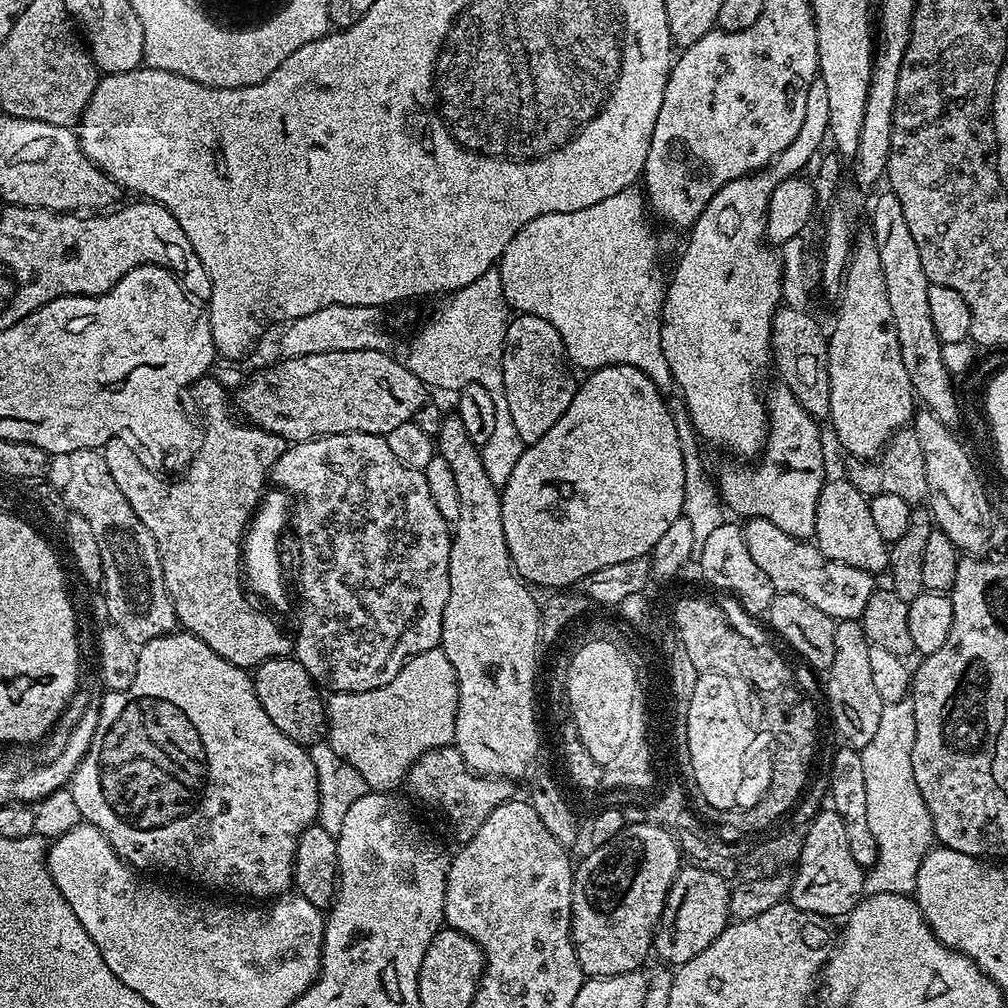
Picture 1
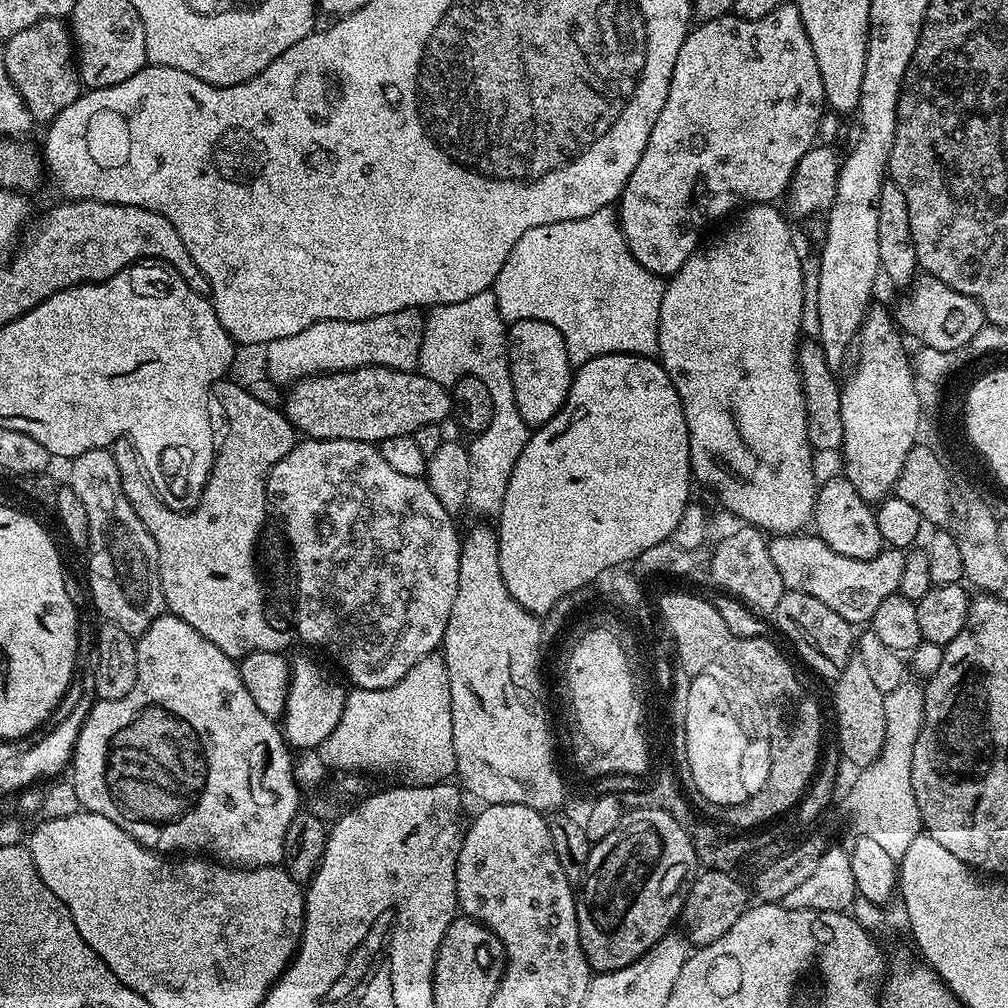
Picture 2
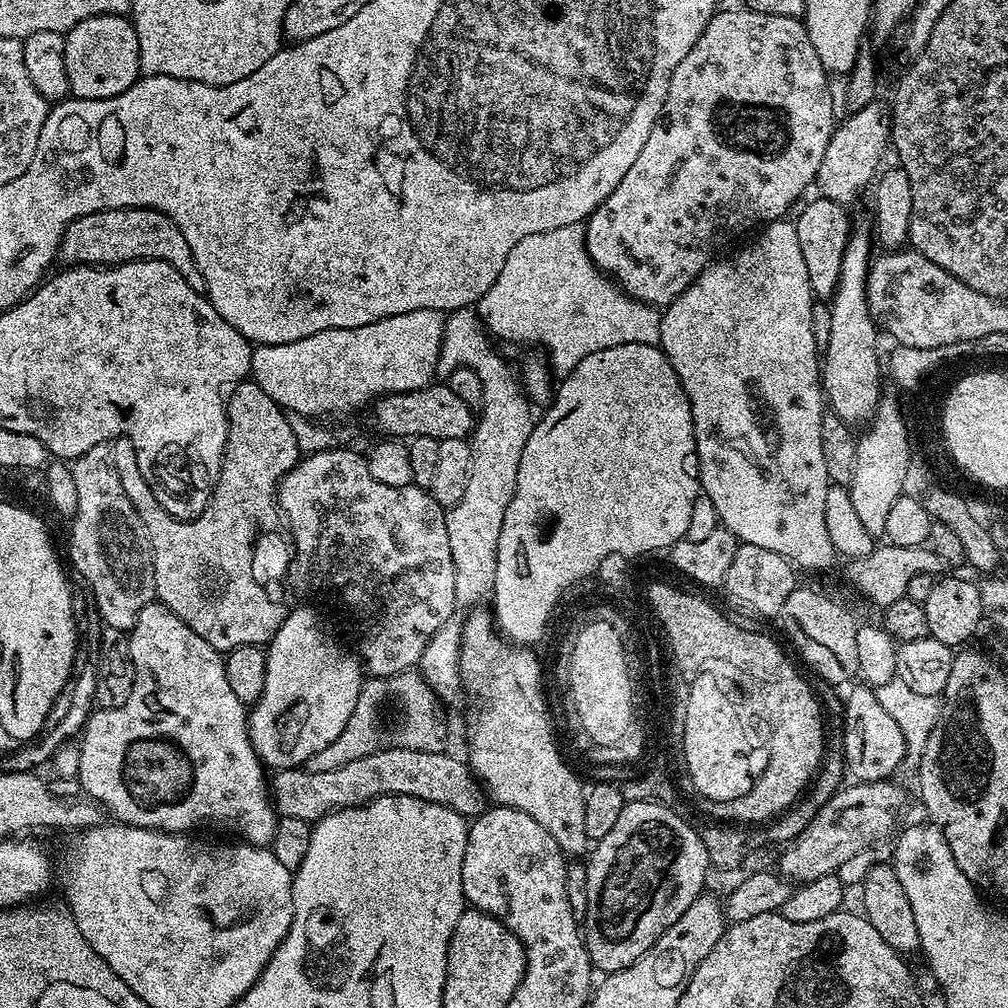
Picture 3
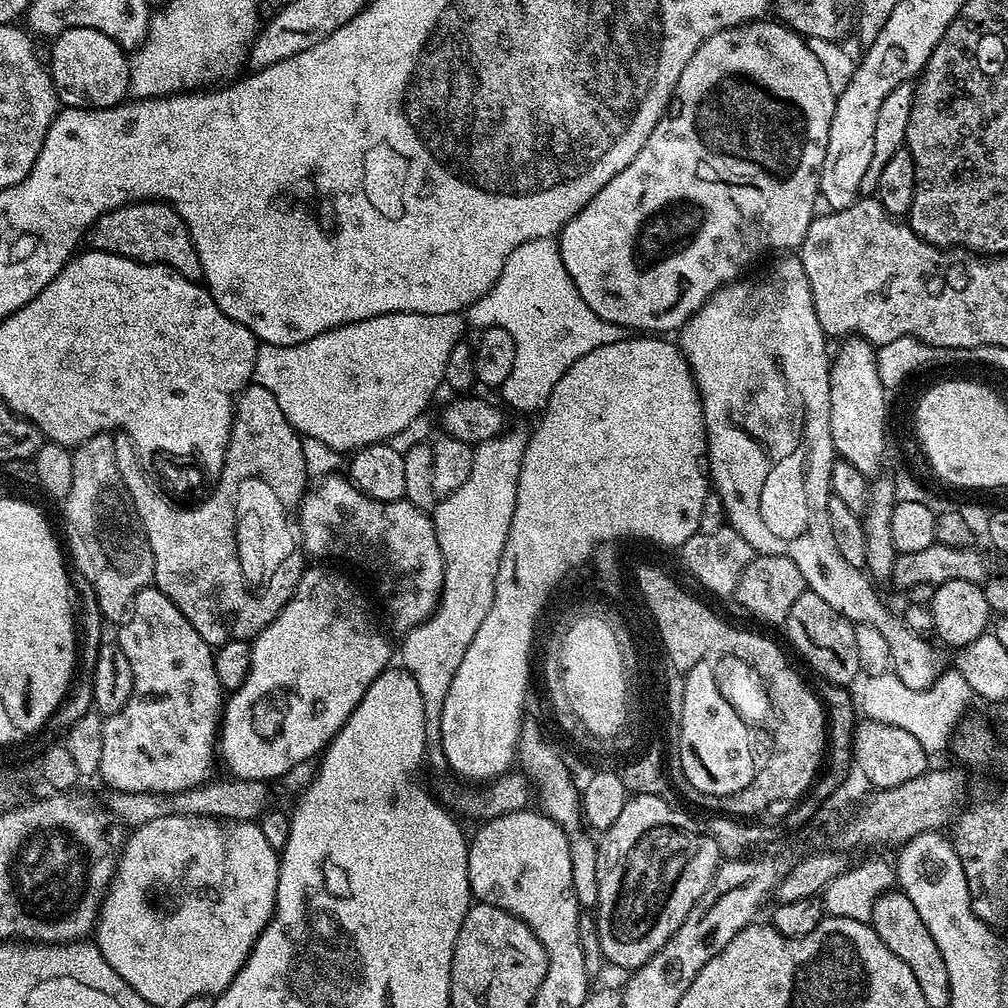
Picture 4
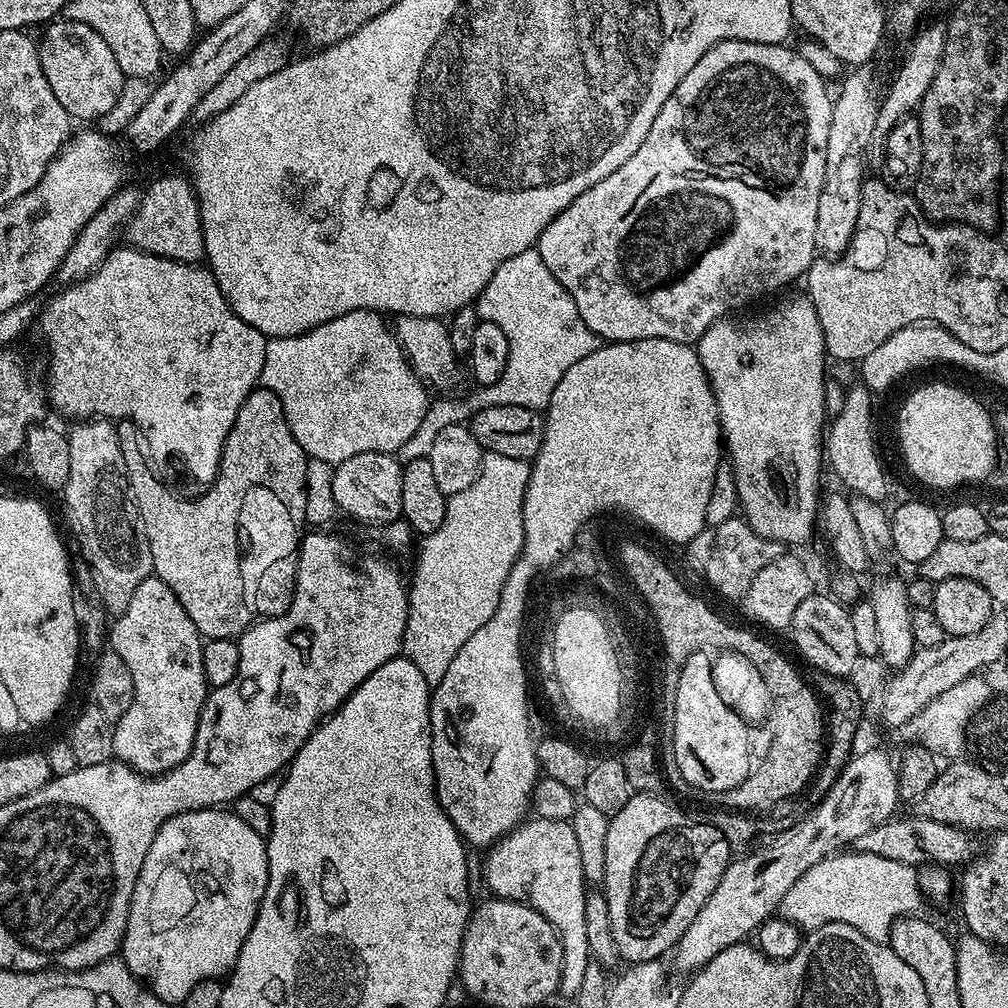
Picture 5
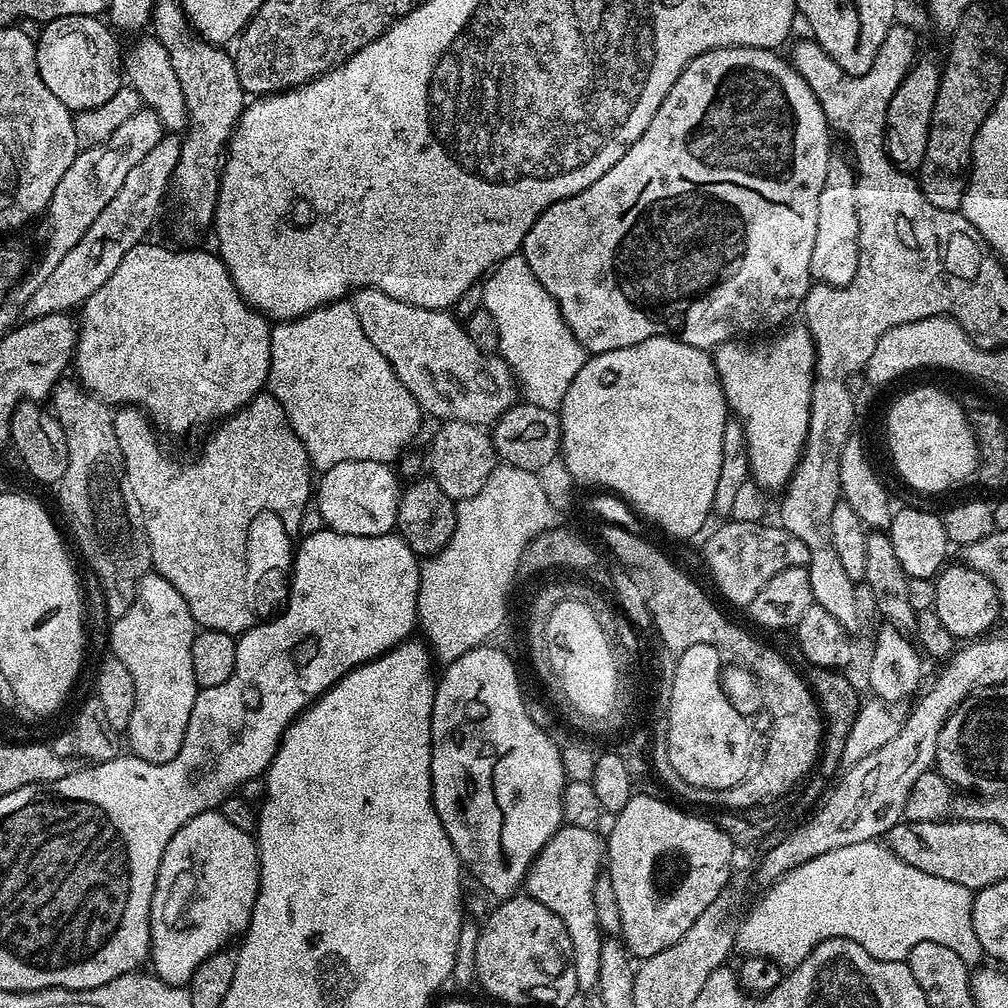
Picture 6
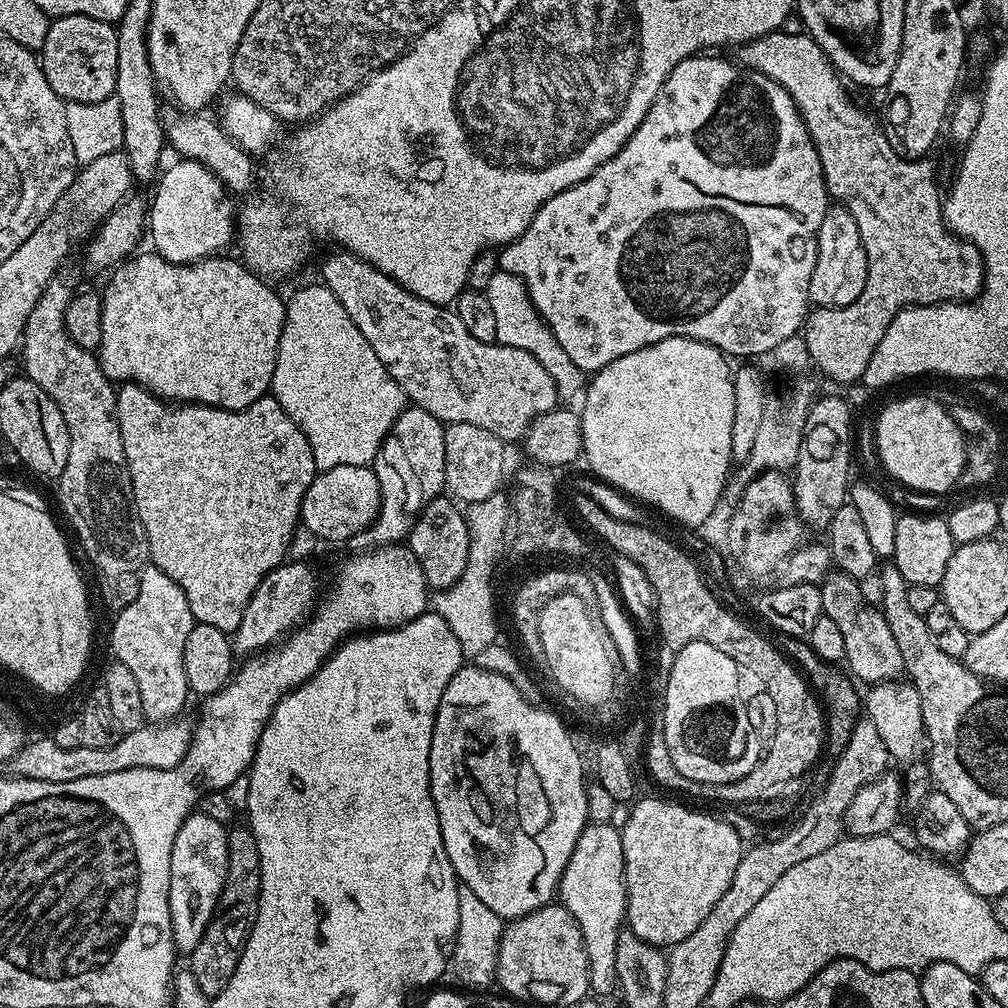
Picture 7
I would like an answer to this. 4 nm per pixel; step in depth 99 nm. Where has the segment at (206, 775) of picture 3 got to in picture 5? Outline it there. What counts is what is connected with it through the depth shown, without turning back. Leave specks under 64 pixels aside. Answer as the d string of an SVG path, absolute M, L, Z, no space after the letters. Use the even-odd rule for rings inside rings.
M155 574L148 576L130 606L121 616L115 617L110 624L110 648L126 662L134 678L134 702L122 718L115 721L112 730L112 754L119 763L126 764L136 772L146 776L159 776L179 766L190 753L196 737L196 727L200 721L200 711L209 694L206 670L202 670L202 654L205 641L199 630L190 622L190 614L182 610L182 602L174 598L174 590L166 586Z

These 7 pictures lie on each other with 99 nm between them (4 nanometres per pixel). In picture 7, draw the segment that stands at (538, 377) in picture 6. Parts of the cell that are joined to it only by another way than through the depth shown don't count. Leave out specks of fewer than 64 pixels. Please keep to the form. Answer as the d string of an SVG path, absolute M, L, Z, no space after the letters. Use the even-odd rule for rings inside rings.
M501 270L494 274L494 278L490 278L490 286L486 286L483 293L494 310L494 319L498 325L497 341L506 346L514 346L518 350L526 350L526 354L534 354L534 358L546 368L546 374L554 378L557 397L576 395L579 397L586 388L586 373L578 366L574 366L574 362L570 362L570 354L562 350L558 338L554 338L547 322L532 305L524 281L514 274Z

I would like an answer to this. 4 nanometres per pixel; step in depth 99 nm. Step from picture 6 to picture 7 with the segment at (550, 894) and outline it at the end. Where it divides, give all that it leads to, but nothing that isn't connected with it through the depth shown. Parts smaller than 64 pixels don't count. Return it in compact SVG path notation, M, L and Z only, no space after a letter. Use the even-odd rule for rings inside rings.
M589 823L584 827L560 879L558 900L566 910L570 910L570 914L574 914L574 922L578 922L582 930L590 970L588 987L591 995L596 998L605 998L611 992L613 995L618 988L618 934L625 927L628 910L622 838L620 828L615 823Z

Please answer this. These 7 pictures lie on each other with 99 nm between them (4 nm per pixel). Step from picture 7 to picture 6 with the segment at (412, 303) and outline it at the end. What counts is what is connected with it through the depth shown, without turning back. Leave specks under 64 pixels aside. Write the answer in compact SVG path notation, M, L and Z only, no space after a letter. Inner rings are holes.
M357 288L351 293L350 303L354 314L358 314L358 322L362 322L362 330L366 330L366 338L370 338L370 342L374 342L374 346L378 346L378 351L382 353L382 358L386 358L386 362L390 362L390 366L394 370L394 374L398 374L398 378L402 382L402 386L406 386L406 390L410 390L410 394L414 394L414 398L418 402L421 413L437 416L437 421L461 420L462 422L470 422L481 426L491 426L495 424L496 419L506 410L510 410L513 404L518 400L518 385L516 377L513 376L508 363L504 361L503 356L499 354L489 355L487 358L485 353L478 350L478 346L474 346L474 342L470 342L468 332L462 327L461 321L457 320L451 311L443 308L423 308L422 306L410 306L410 302L398 302L398 298L390 298L390 294L382 294L382 290L377 288Z

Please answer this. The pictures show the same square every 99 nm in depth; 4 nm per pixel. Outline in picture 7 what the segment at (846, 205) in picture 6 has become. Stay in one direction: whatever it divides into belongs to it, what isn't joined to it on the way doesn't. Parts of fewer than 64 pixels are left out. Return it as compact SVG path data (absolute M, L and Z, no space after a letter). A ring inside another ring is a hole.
M843 206L828 207L816 235L816 261L814 274L810 274L809 301L817 308L850 306L850 302L862 294L867 273L868 259L862 246L862 234L858 234L858 222L854 222L854 214Z

